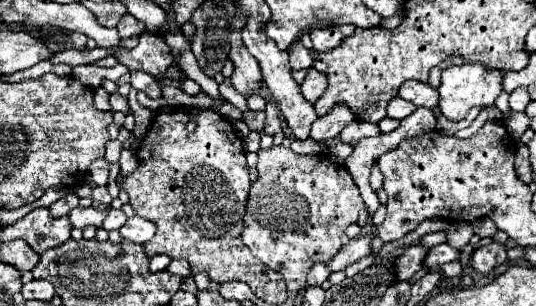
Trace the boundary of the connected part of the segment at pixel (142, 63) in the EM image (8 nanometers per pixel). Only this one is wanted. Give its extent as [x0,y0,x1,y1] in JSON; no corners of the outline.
[116,32,172,80]

